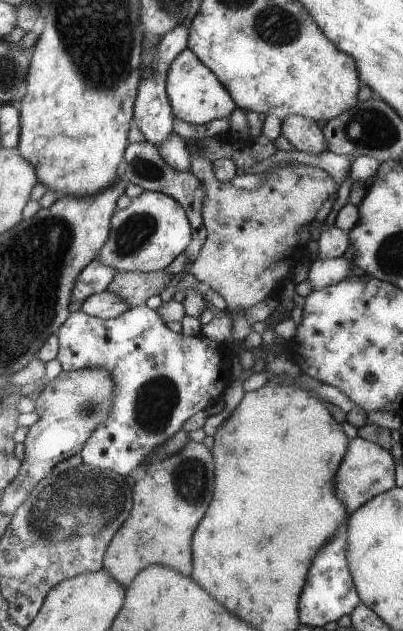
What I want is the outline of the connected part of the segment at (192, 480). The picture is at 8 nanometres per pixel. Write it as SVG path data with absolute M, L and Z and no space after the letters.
M188 441L179 453L163 461L148 463L143 476L132 484L133 506L126 526L118 529L109 542L102 569L124 588L148 565L160 564L190 574L190 536L208 508L214 482L212 450L203 443Z

